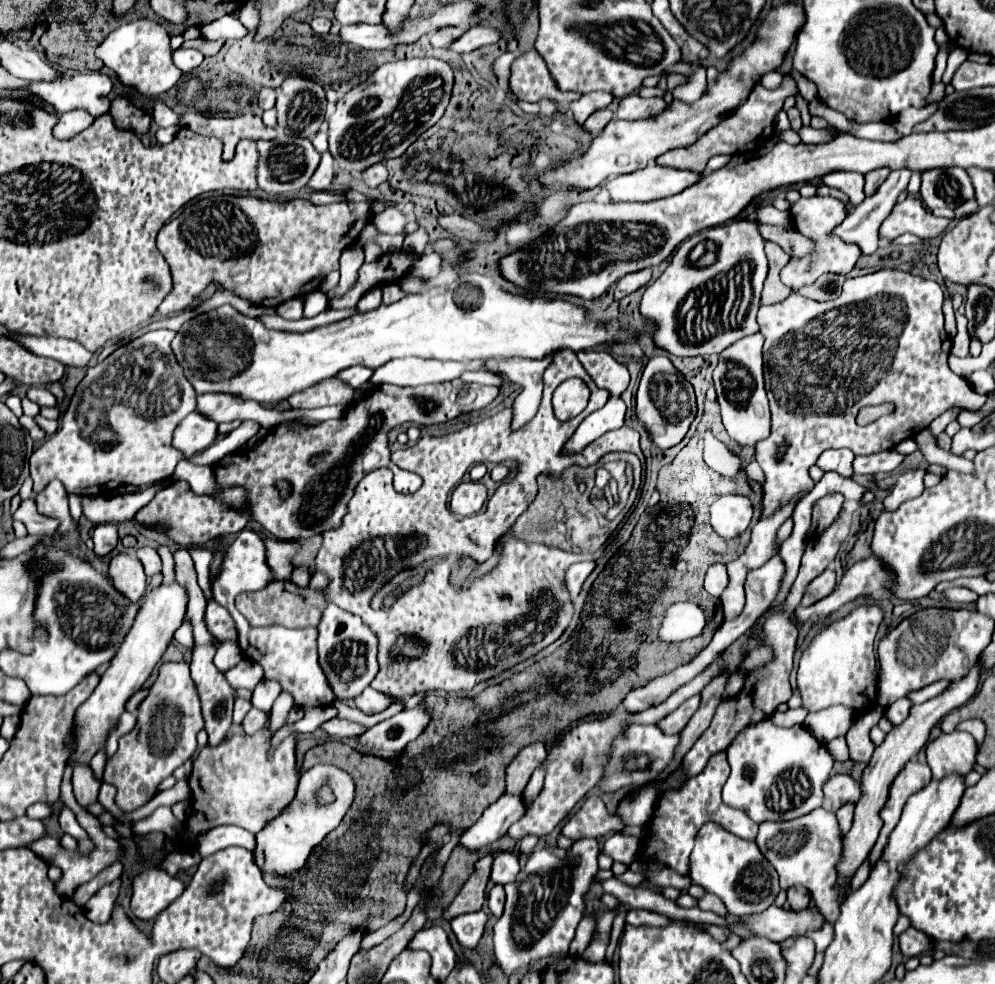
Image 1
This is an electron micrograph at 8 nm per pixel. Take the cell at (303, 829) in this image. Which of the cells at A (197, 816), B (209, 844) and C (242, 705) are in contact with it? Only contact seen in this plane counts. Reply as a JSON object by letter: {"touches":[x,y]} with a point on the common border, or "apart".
{"A":{"touches":[286,806]},"B":{"touches":[255,843]},"C":"apart"}

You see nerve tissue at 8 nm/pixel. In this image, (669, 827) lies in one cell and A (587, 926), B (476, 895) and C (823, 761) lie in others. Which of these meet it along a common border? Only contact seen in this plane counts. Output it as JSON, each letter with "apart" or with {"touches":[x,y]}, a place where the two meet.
{"A":"apart","B":"apart","C":{"touches":[727,803]}}

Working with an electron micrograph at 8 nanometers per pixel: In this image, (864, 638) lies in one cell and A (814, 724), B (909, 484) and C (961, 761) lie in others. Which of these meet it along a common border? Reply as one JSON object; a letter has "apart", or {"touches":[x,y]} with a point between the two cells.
{"A":{"touches":[835,705]},"B":"apart","C":"apart"}

